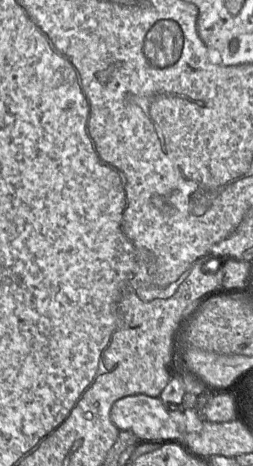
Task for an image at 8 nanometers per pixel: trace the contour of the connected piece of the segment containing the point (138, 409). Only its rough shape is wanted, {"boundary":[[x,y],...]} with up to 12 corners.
{"boundary":[[122,398],[110,409],[120,432],[145,446],[185,443],[204,420],[159,398]]}

